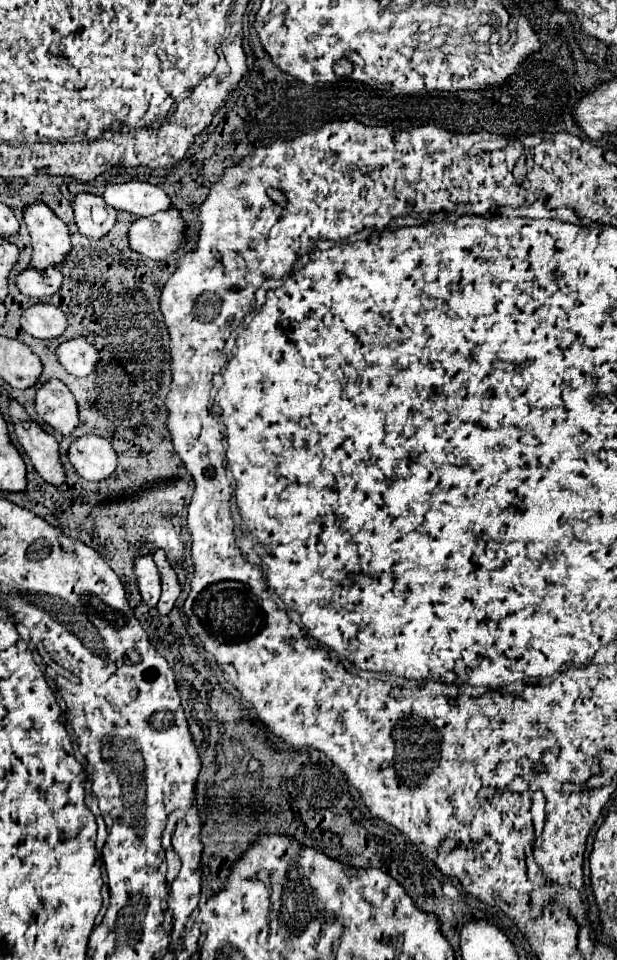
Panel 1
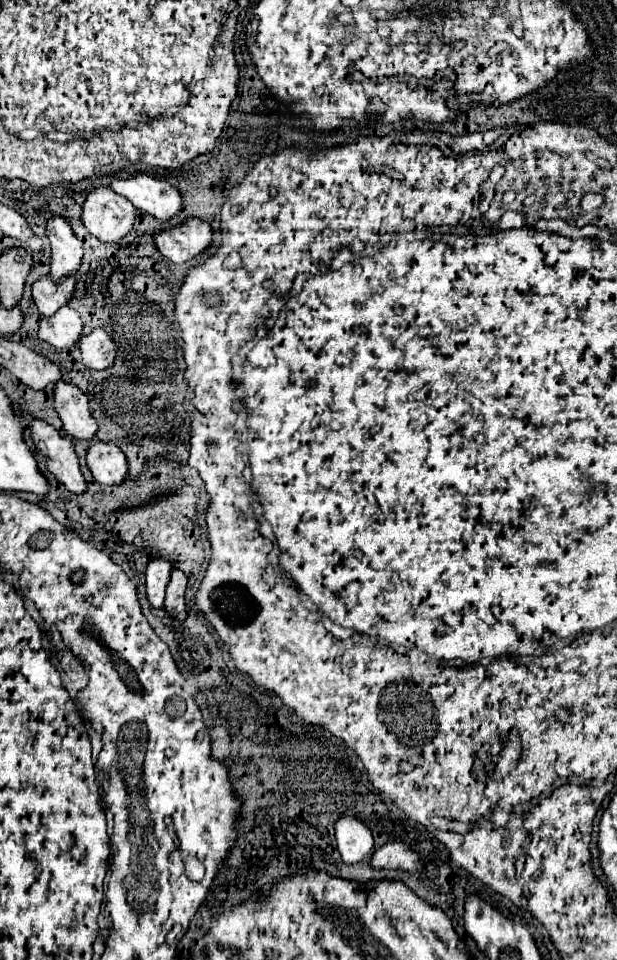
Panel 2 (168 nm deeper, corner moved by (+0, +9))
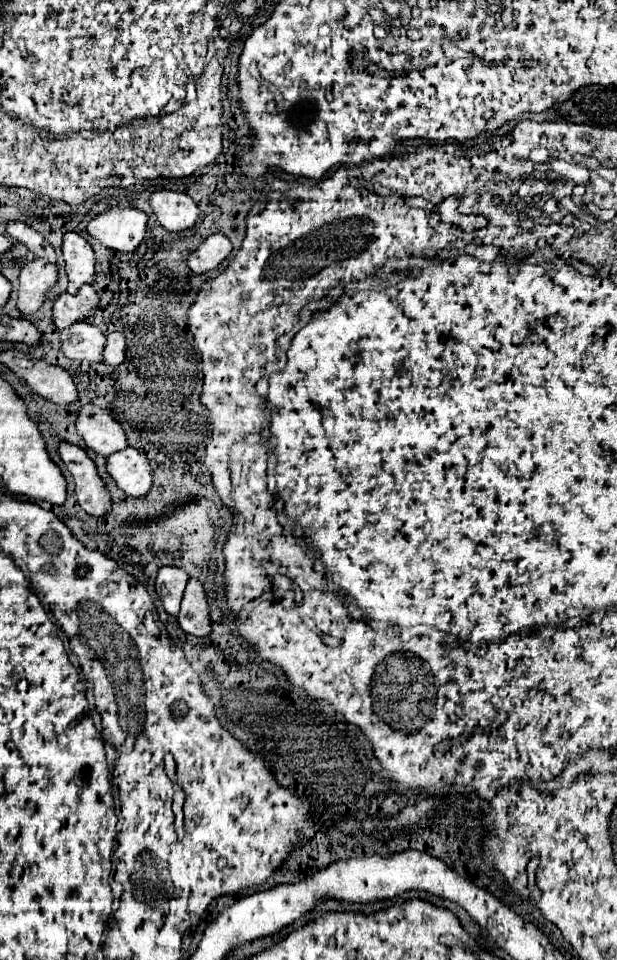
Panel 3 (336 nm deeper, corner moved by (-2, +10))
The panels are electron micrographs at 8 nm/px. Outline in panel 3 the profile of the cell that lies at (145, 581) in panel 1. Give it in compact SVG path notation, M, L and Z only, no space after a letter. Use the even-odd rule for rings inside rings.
M162 566L158 570L156 576L156 594L158 600L162 602L164 610L170 616L176 616L180 610L180 600L182 600L182 592L186 588L188 582L188 574L182 568L176 566Z

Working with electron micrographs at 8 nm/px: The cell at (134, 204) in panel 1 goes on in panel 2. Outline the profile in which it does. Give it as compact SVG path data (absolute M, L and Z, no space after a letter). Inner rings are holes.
M150 175L114 179L110 187L118 191L118 195L130 199L136 209L156 217L158 221L170 221L182 209L182 197L178 189L168 181L160 181Z

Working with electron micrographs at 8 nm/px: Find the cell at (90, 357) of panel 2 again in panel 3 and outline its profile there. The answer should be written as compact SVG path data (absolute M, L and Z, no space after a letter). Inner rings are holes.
M112 332L106 336L106 346L102 354L102 362L110 366L118 366L124 362L124 350L126 350L126 338L122 332Z

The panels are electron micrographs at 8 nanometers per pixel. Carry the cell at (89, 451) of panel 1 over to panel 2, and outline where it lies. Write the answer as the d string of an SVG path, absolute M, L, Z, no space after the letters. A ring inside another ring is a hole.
M96 441L86 453L86 463L94 479L102 485L120 485L128 477L128 461L114 443Z

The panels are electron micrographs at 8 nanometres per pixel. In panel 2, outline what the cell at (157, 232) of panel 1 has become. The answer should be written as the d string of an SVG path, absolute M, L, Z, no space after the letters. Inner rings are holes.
M188 219L174 229L156 233L154 239L162 257L170 259L172 263L186 263L212 245L212 235L214 229L210 223L204 223L200 219Z

